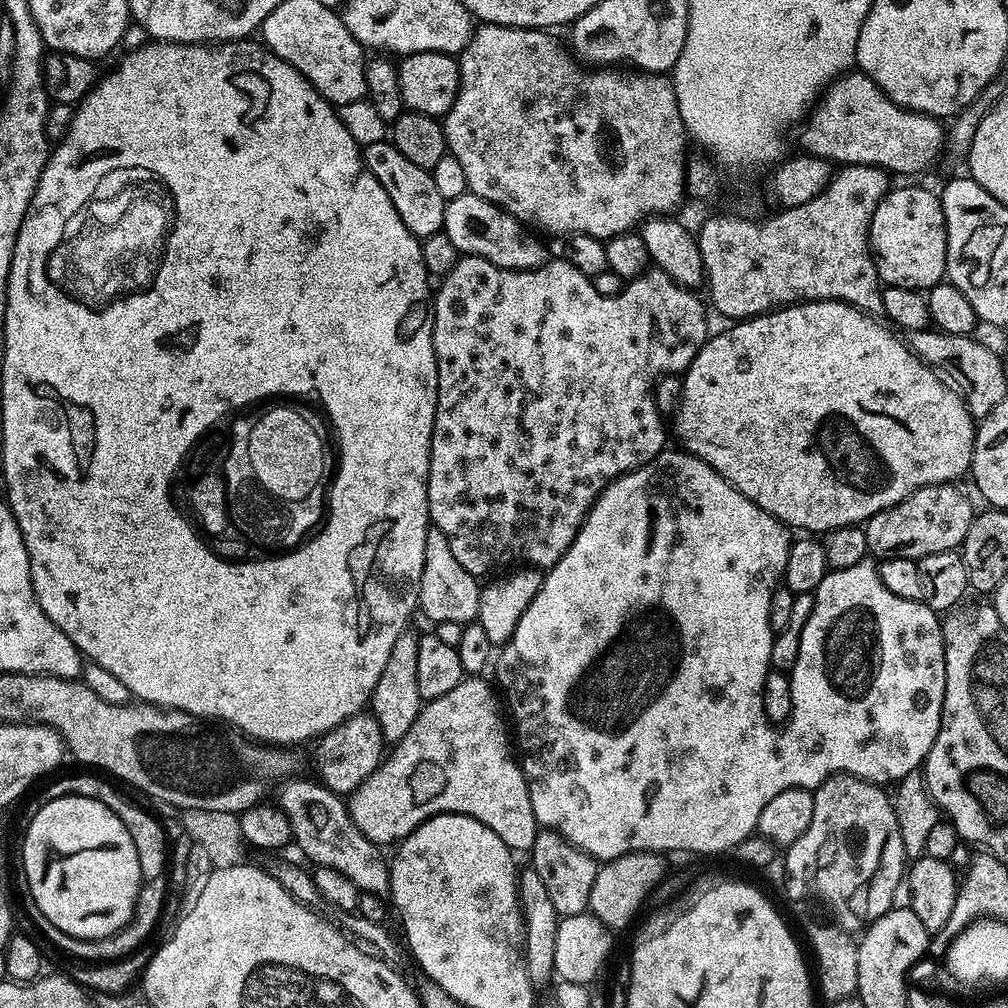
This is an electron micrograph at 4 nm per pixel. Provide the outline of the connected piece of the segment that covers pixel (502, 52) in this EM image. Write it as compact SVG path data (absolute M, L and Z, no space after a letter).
M481 23L473 31L471 42L459 53L460 92L448 115L443 117L442 127L447 151L458 158L462 171L466 173L468 191L497 204L529 229L541 233L568 232L567 234L594 236L602 241L631 233L645 218L671 213L668 211L678 207L680 199L685 199L686 196L686 172L682 160L680 164L680 151L684 148L686 133L678 110L676 91L672 89L671 83L660 76L640 74L637 75L638 78L634 78L618 76L614 70L585 70L570 59L567 51L562 52L548 36L551 35L547 31L534 28L507 28L501 24Z

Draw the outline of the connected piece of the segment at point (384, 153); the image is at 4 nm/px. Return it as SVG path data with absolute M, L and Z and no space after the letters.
M387 139L367 145L362 159L368 173L382 186L382 190L386 190L394 210L398 210L398 218L402 218L406 230L410 230L413 236L427 238L444 228L446 201L442 194L438 194L438 186L434 186L429 169L414 166L408 158L402 158L400 151Z

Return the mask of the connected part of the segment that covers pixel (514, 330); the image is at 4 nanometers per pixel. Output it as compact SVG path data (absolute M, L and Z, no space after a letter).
M464 256L457 259L439 283L440 289L434 292L432 316L432 341L438 366L438 402L428 471L428 519L431 527L446 534L446 542L450 542L454 558L458 558L471 576L483 578L487 572L495 570L496 564L504 569L527 566L547 570L564 557L564 551L574 542L601 492L625 472L633 472L665 451L664 424L652 397L652 383L663 372L680 374L691 366L692 359L710 336L704 308L695 291L675 284L659 270L649 270L625 283L624 289L616 296L603 296L598 294L595 283L581 274L567 258L549 259L543 268L536 268L533 272L512 272L508 268L494 266L481 256Z

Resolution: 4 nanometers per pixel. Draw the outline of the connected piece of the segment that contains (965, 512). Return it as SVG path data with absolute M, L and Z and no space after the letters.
M956 482L933 483L925 488L917 488L914 494L910 494L902 502L898 502L881 512L875 512L863 525L869 553L873 557L886 560L906 558L918 562L926 554L942 554L959 549L966 538L966 530L970 530L970 522L974 515L972 500L959 488L960 486Z

